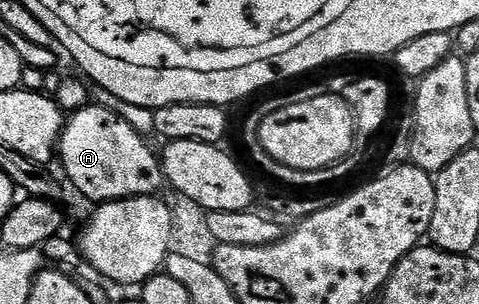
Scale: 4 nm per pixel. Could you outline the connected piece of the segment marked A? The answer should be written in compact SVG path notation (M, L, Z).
M88 105L66 120L57 155L60 160L63 158L64 173L85 198L95 199L96 204L112 203L115 199L158 196L165 187L160 156L151 152L147 142L117 113Z

